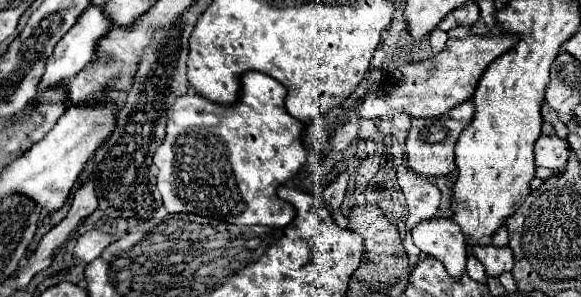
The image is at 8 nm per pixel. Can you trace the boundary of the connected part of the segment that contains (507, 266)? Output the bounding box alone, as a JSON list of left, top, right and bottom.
[471,244,515,276]

